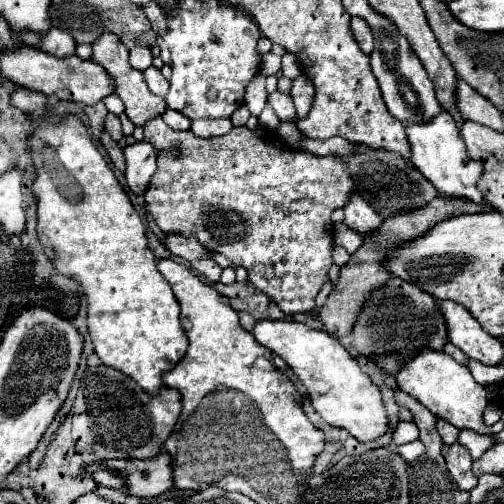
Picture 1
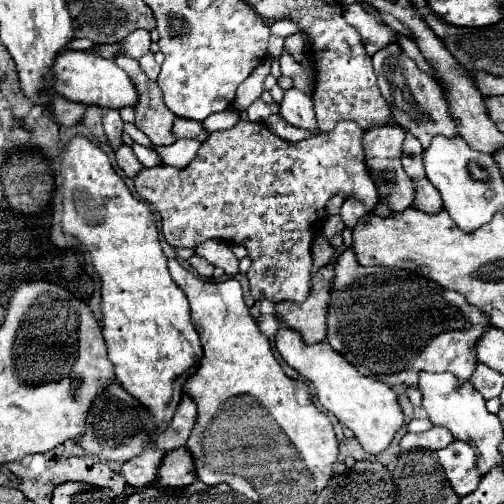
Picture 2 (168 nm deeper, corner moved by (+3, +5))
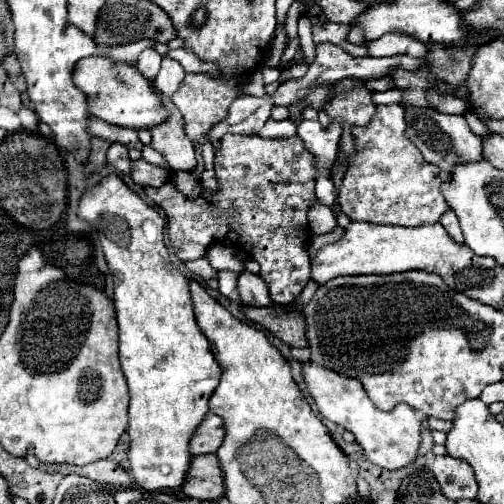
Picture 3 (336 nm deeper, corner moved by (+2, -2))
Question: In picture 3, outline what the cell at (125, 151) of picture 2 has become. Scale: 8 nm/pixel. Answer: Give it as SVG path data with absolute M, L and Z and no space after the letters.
M138 159L138 161L132 161L132 179L134 179L134 183L138 183L142 187L146 187L146 185L162 187L164 183L168 183L170 173L164 167Z

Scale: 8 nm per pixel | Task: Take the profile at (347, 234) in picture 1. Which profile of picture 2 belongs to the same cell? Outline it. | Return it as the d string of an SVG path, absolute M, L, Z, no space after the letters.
M349 246L341 252L335 268L329 316L327 316L327 342L341 352L361 374L379 378L389 386L415 386L417 372L451 372L459 380L469 380L475 366L473 344L477 336L489 326L489 320L469 306L467 300L451 290L441 288L433 280L423 278L415 272L405 272L399 268L389 268L389 276L381 276L379 270L365 268L357 262L353 248Z

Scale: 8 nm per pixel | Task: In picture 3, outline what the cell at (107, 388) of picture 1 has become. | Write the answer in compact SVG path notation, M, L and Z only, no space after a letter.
M210 413L202 421L202 427L194 433L192 439L192 455L206 455L206 453L216 453L224 441L224 423L218 419L218 415Z

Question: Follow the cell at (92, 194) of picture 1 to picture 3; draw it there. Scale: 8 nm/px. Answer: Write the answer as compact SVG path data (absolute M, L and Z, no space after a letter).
M118 175L106 177L100 185L88 189L80 199L78 215L100 231L100 243L114 275L114 307L120 327L120 365L130 387L130 425L128 425L128 461L138 487L146 491L180 491L190 469L190 439L210 411L208 401L220 383L220 365L216 363L208 339L202 335L192 313L188 277L172 267L164 243L164 219L154 207L130 191Z

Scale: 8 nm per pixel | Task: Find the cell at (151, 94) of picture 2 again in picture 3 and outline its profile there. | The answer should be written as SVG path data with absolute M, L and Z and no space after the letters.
M164 97L162 101L166 103L166 109L172 115L166 123L162 123L162 127L150 129L152 149L156 149L164 157L172 171L194 171L198 161L194 155L194 147L184 133L182 113L174 107L172 101L168 101L168 97Z

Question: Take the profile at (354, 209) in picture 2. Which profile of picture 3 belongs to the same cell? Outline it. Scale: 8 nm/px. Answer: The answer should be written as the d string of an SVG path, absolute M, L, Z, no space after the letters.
M376 105L376 113L364 127L352 127L356 153L348 161L346 175L338 191L340 209L352 221L376 225L420 227L440 221L450 209L442 197L440 185L450 181L440 167L426 163L416 145L406 139L406 121L402 105Z

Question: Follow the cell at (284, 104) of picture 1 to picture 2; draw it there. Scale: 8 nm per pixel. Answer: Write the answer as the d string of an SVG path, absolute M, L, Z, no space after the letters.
M291 88L285 90L283 100L279 102L279 114L293 126L297 128L309 128L313 132L317 132L317 122L313 120L313 102L311 96Z

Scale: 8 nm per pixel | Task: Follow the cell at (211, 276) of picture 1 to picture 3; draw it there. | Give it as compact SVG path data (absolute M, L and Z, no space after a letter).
M200 257L200 259L196 259L196 261L188 261L188 263L186 263L186 267L188 267L192 273L196 273L198 277L202 277L210 289L218 289L216 269L212 269L212 267L210 267L208 257Z

